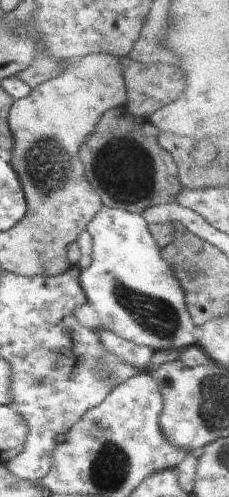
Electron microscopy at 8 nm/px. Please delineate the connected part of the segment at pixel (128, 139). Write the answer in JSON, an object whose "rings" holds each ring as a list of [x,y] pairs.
{"rings":[[[110,109],[102,115],[94,133],[82,143],[78,157],[86,181],[103,206],[141,214],[150,206],[175,201],[183,187],[174,158],[157,142],[159,133],[149,119],[130,117],[124,109]]]}

